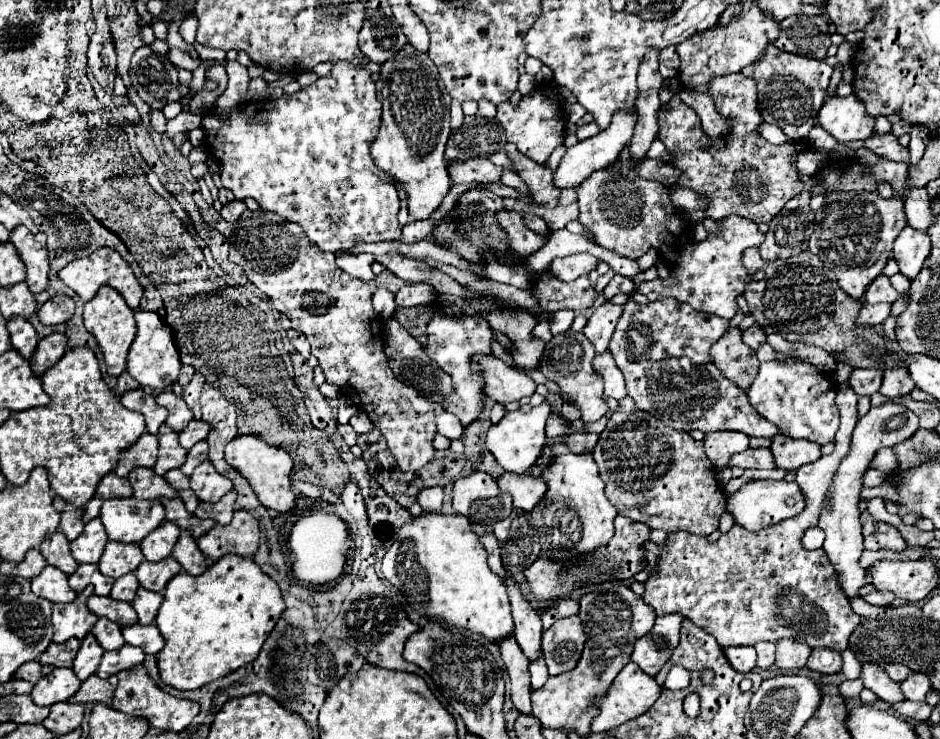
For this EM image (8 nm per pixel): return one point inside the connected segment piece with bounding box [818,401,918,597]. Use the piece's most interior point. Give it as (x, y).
(889, 424)

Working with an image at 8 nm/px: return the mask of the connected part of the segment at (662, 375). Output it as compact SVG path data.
M660 297L648 305L636 305L630 299L608 349L626 377L628 395L664 425L678 431L740 431L748 437L772 439L780 433L778 427L760 417L750 407L746 391L722 377L708 357L710 347L726 331L726 319L696 311L672 297Z

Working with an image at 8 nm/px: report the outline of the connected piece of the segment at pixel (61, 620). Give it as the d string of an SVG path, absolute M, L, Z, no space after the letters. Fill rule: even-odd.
M92 585L86 587L72 603L54 605L52 607L52 623L54 623L54 643L64 643L72 637L84 639L96 623L96 615L86 607L86 599L92 595Z

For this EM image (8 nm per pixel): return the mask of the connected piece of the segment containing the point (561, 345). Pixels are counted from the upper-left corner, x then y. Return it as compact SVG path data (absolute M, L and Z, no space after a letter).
M576 331L570 333L562 333L552 337L552 341L548 341L546 349L544 349L544 357L542 357L542 365L540 369L546 371L546 375L562 387L562 391L574 399L578 411L582 413L584 421L598 421L600 417L604 417L608 413L608 405L602 401L604 395L604 381L600 379L600 375L596 375L594 367L592 367L592 359L594 359L596 351L592 347L592 343Z

